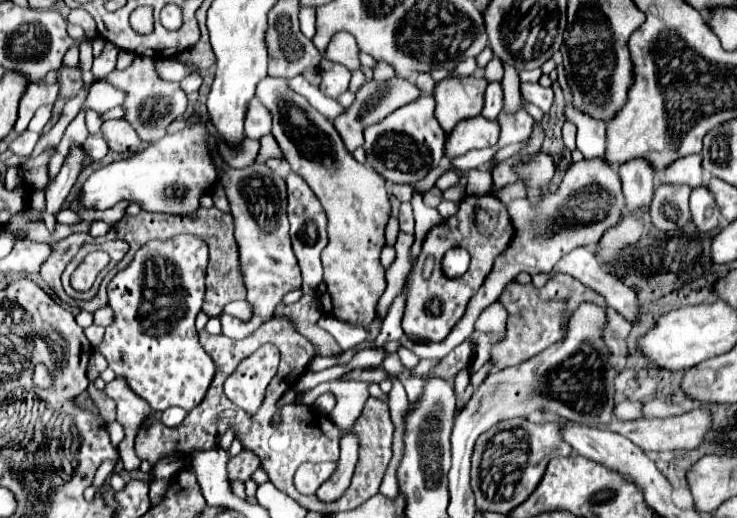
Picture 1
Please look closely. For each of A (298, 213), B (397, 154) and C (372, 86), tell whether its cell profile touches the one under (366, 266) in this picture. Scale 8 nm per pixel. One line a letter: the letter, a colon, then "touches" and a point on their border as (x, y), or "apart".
A: touches (326, 225)
B: touches (376, 172)
C: touches (340, 137)

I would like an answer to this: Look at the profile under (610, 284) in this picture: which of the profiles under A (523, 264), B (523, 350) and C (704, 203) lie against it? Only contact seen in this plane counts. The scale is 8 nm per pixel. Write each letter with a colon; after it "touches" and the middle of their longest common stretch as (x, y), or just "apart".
A: touches (563, 256)
B: touches (574, 278)
C: apart

